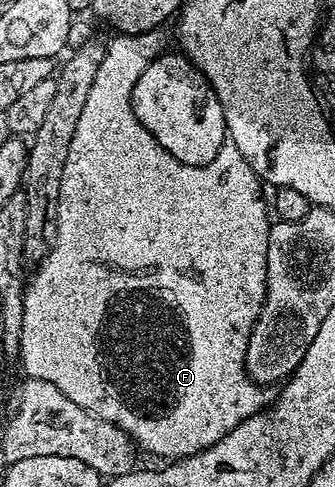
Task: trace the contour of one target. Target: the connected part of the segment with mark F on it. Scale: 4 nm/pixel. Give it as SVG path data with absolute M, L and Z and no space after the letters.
M156 28L149 30L147 33L124 33L122 35L115 35L111 42L106 42L103 58L97 67L97 75L93 78L93 87L89 87L89 99L85 99L85 108L81 111L81 119L77 119L77 131L73 131L73 143L69 143L69 159L65 159L65 171L61 179L61 197L59 199L59 210L57 211L55 243L47 253L47 258L44 261L38 262L36 269L39 270L36 273L34 270L33 276L25 285L25 292L23 294L23 322L21 323L21 339L19 340L17 357L18 360L23 360L23 369L27 372L26 376L28 378L36 377L42 381L53 383L53 387L57 387L62 393L69 395L69 399L73 399L73 403L77 403L77 407L81 407L85 411L89 411L106 421L115 422L117 427L121 427L121 431L125 431L131 436L131 440L135 442L142 452L144 449L145 452L152 453L155 457L178 459L180 457L192 457L193 454L199 453L202 449L207 449L210 445L216 445L226 433L236 429L242 421L249 419L255 413L262 413L268 404L268 390L262 385L256 385L247 376L246 367L249 335L261 315L261 307L267 298L267 240L269 239L269 231L273 221L269 216L268 202L267 205L263 202L264 186L261 184L259 176L253 171L253 167L249 167L245 155L241 155L241 151L237 151L237 147L230 139L224 140L221 151L217 151L217 155L208 165L186 165L185 162L178 161L176 157L169 155L169 151L165 151L165 147L161 147L161 143L157 143L157 139L153 139L153 135L149 135L149 131L145 131L145 127L137 119L137 115L131 106L133 87L137 87L137 79L141 79L141 71L145 71L145 67L152 65L155 58L164 52L165 46L163 44L166 43L167 37L163 32L162 28Z

